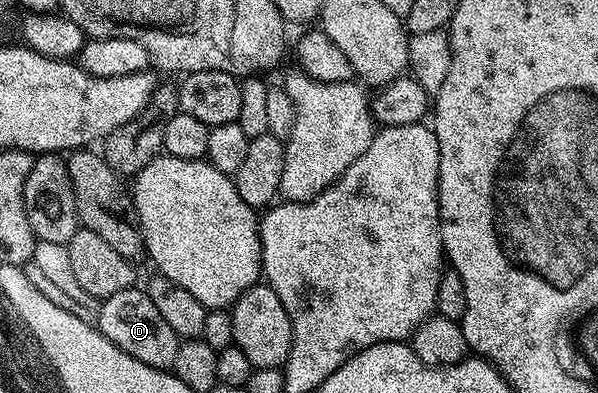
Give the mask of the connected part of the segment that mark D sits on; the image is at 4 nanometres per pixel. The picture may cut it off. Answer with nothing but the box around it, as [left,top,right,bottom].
[95,286,179,370]

